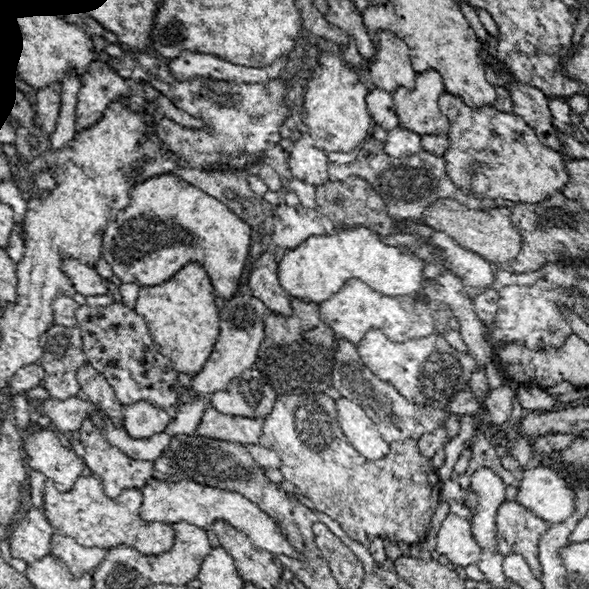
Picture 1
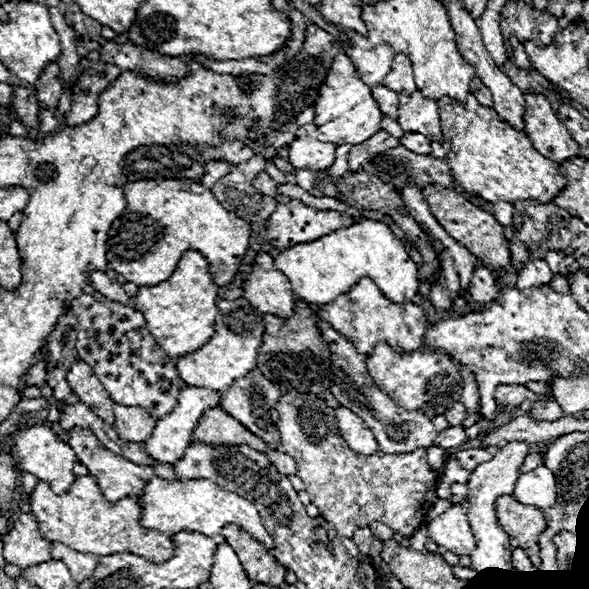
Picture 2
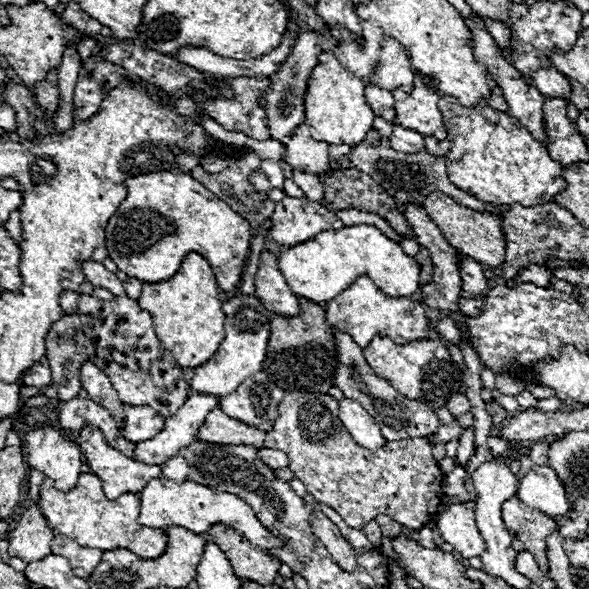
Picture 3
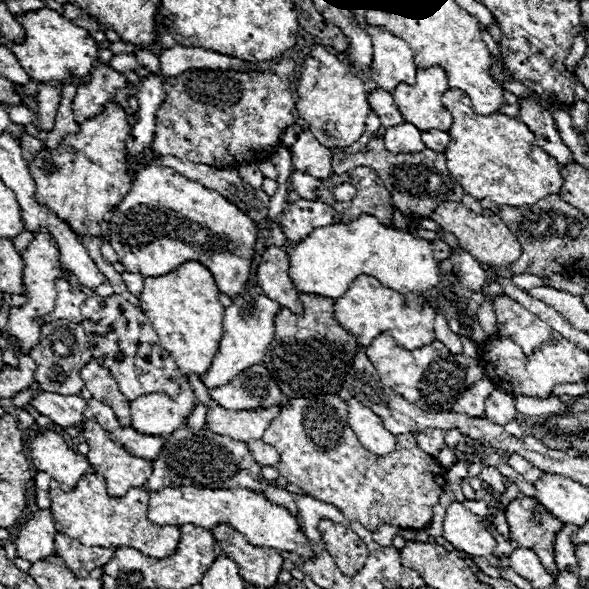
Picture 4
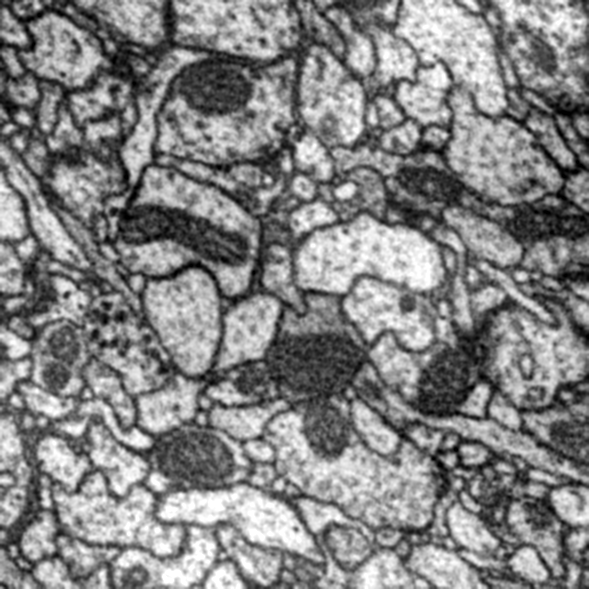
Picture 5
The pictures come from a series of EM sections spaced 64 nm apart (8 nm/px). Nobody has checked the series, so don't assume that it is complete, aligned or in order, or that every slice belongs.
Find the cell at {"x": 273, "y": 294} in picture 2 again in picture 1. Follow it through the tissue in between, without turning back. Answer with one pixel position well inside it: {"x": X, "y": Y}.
{"x": 264, "y": 280}

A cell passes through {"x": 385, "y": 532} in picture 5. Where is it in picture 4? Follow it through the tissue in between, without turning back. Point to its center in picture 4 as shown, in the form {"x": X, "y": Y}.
{"x": 384, "y": 534}

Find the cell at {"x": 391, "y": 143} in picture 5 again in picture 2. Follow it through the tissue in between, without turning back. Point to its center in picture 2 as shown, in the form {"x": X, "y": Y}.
{"x": 414, "y": 142}

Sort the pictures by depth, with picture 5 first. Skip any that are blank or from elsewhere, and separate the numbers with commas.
5, 4, 1, 3, 2

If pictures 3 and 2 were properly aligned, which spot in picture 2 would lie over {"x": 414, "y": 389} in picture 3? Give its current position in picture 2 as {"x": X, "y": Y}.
{"x": 418, "y": 400}

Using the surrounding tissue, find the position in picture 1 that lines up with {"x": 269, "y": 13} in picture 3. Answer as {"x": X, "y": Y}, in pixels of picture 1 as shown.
{"x": 276, "y": 19}

